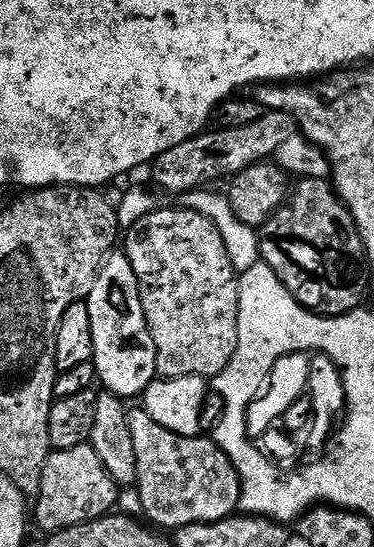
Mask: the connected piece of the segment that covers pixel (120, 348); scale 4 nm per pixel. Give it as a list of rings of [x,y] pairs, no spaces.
[[[124,253],[111,254],[103,263],[90,298],[85,302],[92,317],[92,362],[97,382],[103,383],[109,394],[118,395],[123,401],[130,401],[133,395],[141,396],[158,375],[156,345],[144,317],[136,273]]]

